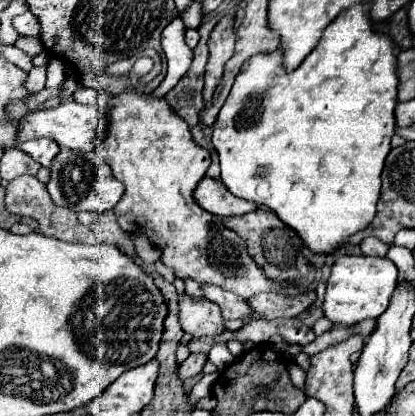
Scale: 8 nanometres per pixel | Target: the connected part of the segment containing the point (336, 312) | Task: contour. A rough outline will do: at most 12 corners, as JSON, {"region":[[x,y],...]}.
{"region":[[339,257],[323,311],[333,323],[377,319],[397,287],[387,257]]}

